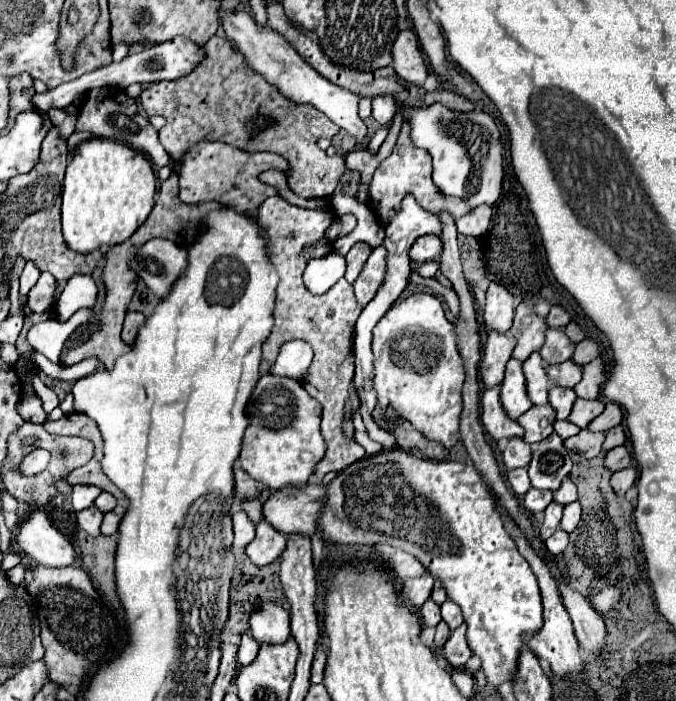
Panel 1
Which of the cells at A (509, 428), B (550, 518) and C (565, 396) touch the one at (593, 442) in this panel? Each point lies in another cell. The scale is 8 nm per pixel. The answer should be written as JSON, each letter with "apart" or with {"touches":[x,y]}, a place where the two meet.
{"A":"apart","B":"apart","C":"apart"}

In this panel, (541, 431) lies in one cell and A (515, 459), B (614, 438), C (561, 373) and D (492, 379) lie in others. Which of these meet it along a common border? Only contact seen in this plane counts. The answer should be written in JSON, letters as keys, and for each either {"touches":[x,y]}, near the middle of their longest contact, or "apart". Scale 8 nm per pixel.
{"A":{"touches":[525,441]},"B":"apart","C":"apart","D":"apart"}

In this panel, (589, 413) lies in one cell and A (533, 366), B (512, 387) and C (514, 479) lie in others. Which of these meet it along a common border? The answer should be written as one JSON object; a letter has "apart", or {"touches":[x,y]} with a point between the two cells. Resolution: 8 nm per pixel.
{"A":"apart","B":"apart","C":"apart"}

